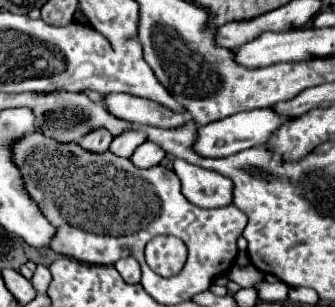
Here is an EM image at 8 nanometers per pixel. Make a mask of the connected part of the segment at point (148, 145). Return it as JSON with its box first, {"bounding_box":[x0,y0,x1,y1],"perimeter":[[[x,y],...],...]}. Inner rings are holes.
{"bounding_box":[131,142,165,168],"perimeter":[[[145,142],[143,146],[139,146],[139,148],[135,150],[135,154],[131,156],[131,160],[133,160],[135,166],[139,166],[139,168],[149,168],[149,166],[159,164],[159,162],[163,160],[163,156],[165,156],[165,150],[163,150],[159,144],[155,144],[155,142]]]}

